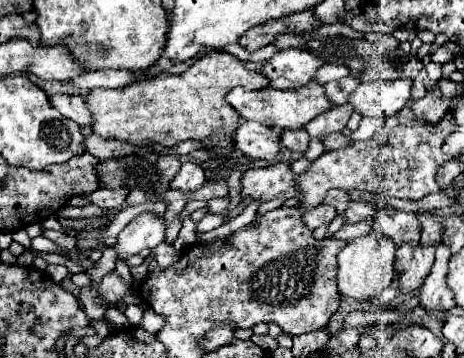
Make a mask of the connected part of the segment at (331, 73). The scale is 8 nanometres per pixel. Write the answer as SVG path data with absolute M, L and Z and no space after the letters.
M326 63L318 73L316 73L316 81L320 81L322 85L326 85L328 81L338 81L342 77L348 77L350 69L346 65L334 65L334 63Z

